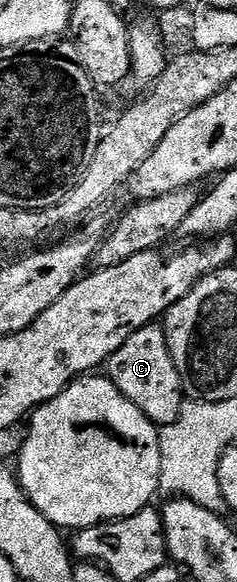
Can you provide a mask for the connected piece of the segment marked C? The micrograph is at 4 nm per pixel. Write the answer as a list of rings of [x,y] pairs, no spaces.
[[[150,324],[139,328],[109,358],[107,376],[119,388],[143,416],[147,416],[154,426],[160,428],[171,424],[181,414],[181,408],[187,399],[181,390],[179,368],[175,368],[175,360],[171,360],[171,352],[167,348],[167,336],[160,325]]]

